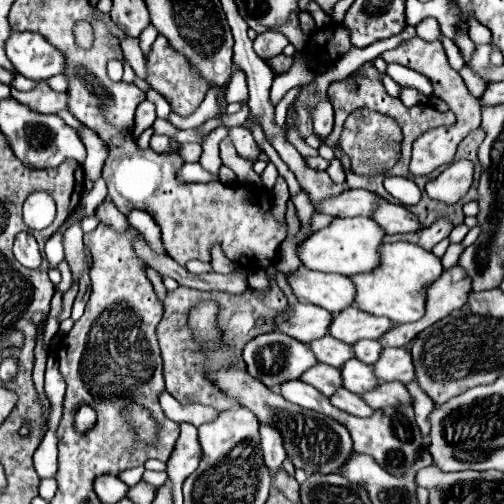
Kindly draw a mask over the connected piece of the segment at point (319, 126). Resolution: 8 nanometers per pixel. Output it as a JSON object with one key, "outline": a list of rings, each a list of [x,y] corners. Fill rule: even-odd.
{"outline":[[[328,100],[320,102],[320,106],[314,112],[314,134],[324,142],[330,132],[332,132],[332,124],[334,124],[334,114],[332,114],[332,106]]]}

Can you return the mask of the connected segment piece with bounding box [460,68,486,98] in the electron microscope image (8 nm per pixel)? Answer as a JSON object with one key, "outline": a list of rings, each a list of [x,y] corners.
{"outline":[[[462,68],[462,70],[460,70],[460,76],[462,76],[462,80],[464,80],[468,92],[470,92],[472,96],[480,98],[482,92],[484,92],[484,88],[486,88],[486,84],[484,84],[478,76],[474,76],[474,74],[470,72],[470,68]]]}

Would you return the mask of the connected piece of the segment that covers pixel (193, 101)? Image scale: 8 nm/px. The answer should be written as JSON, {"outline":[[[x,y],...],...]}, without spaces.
{"outline":[[[164,36],[156,38],[156,42],[152,44],[152,52],[146,56],[146,60],[148,60],[148,84],[167,99],[172,111],[180,116],[190,116],[204,100],[208,92],[208,84],[204,84],[204,80],[200,80],[188,68],[188,62],[184,62],[184,58],[170,48]]]}

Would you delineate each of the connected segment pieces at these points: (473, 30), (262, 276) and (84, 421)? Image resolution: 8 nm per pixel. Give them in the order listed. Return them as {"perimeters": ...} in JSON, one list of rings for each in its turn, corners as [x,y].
{"perimeters":[[[[474,16],[468,18],[468,36],[474,44],[488,44],[492,40],[490,30],[486,26],[482,26]]],[[[258,270],[249,275],[248,280],[250,280],[250,286],[254,286],[254,288],[270,288],[269,279],[264,270]]],[[[80,408],[80,412],[76,414],[76,428],[80,428],[80,432],[86,432],[86,428],[90,428],[96,422],[96,414],[92,412],[92,408]]]]}

